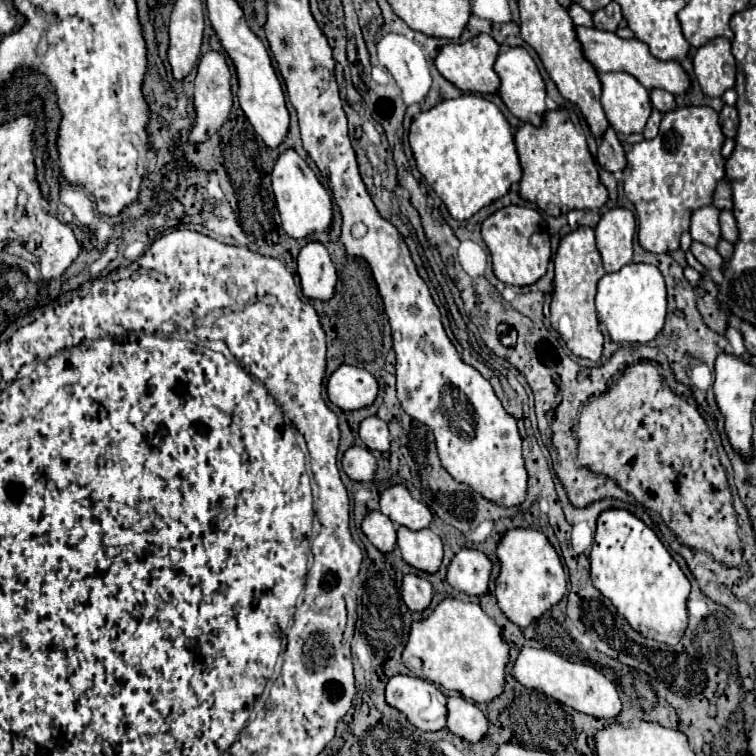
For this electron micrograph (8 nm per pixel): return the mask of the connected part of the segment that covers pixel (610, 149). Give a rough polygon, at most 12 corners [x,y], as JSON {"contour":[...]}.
{"contour":[[612,127],[598,141],[598,163],[616,173],[624,169],[624,149]]}

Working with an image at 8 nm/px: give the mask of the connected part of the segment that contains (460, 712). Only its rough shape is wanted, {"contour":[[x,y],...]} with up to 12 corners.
{"contour":[[448,697],[446,729],[470,743],[488,731],[484,713]]}

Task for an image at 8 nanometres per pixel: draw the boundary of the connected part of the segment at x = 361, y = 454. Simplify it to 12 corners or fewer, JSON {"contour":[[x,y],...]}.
{"contour":[[352,445],[342,455],[350,479],[366,483],[376,459],[366,447]]}

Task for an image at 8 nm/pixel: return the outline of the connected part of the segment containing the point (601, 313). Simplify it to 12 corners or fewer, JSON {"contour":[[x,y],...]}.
{"contour":[[626,263],[598,281],[596,311],[616,343],[664,327],[656,265]]}

